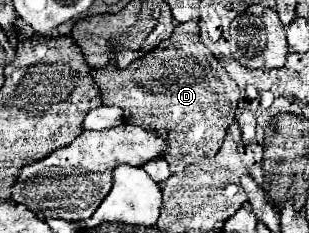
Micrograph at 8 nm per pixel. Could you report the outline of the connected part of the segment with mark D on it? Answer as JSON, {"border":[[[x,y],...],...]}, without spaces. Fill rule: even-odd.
{"border":[[[193,21],[175,25],[169,39],[161,41],[159,47],[133,61],[129,67],[117,69],[115,65],[107,65],[103,69],[93,69],[91,77],[101,89],[103,105],[121,107],[125,123],[153,129],[167,141],[165,159],[171,173],[181,173],[185,167],[203,163],[217,155],[223,145],[227,127],[235,121],[239,87],[233,79],[229,79],[227,71],[213,57],[213,53],[201,43],[199,25]],[[217,103],[221,103],[223,109],[223,125],[213,129]]]}

